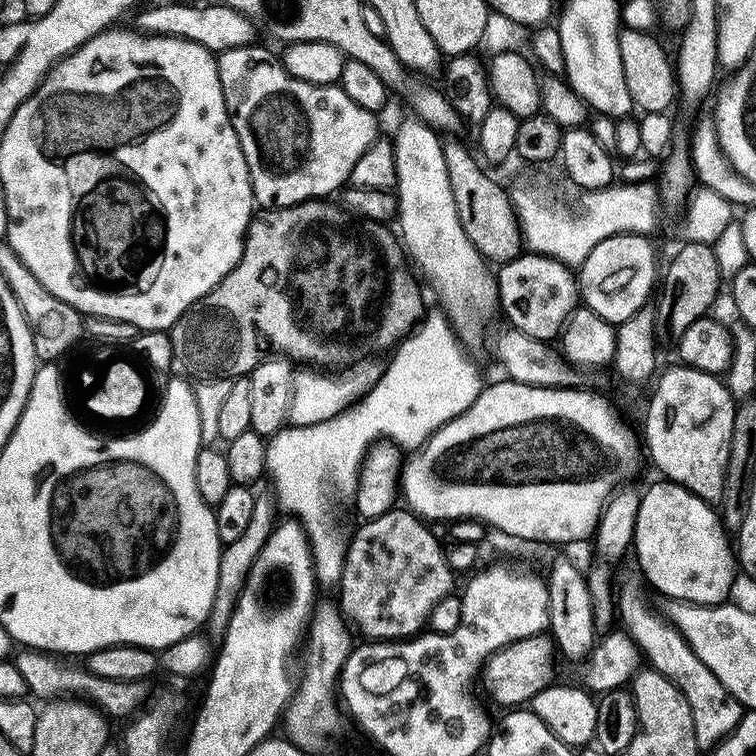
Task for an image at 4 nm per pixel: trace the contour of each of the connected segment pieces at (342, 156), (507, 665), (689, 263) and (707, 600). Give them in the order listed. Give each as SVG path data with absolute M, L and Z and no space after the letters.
M260 47L235 48L229 52L219 53L218 56L220 62L218 74L222 78L222 94L226 98L226 106L228 107L228 113L232 119L234 130L242 142L242 154L246 154L246 166L250 166L250 178L252 179L252 189L256 195L257 205L264 210L293 208L299 204L307 204L310 200L324 200L325 198L331 197L328 196L331 192L334 192L334 194L339 193L351 181L354 166L358 166L358 162L362 162L364 155L377 142L377 113L362 110L362 106L358 106L358 102L354 102L354 98L347 96L343 88L339 86L318 86L317 84L302 82L298 78L294 78L284 69L284 65L278 59L278 56Z
M551 635L526 638L522 642L503 648L489 660L482 673L482 684L488 687L488 692L498 707L504 708L503 710L516 710L521 706L531 705L533 698L542 694L542 690L553 687L556 660L558 661L558 649Z
M689 242L685 243L684 246L685 248L673 258L672 265L669 268L667 265L666 271L662 276L662 287L658 292L658 300L660 296L660 302L658 301L655 305L658 332L661 337L673 336L673 338L679 338L684 336L686 330L690 330L690 326L694 326L694 322L705 319L711 313L708 311L715 306L716 299L720 296L722 277L715 247L711 244L694 244Z
M659 482L647 493L643 493L640 509L638 510L637 516L637 528L636 528L636 537L634 543L634 556L640 559L640 568L644 571L644 576L661 592L662 595L668 596L669 601L672 602L683 602L686 604L723 604L729 599L728 596L732 592L732 587L736 584L736 572L738 576L738 556L734 551L734 544L728 541L729 533L724 527L724 522L721 517L718 515L717 509L711 504L707 504L702 498L698 498L694 494L690 494L690 490L686 490L682 486L671 482Z

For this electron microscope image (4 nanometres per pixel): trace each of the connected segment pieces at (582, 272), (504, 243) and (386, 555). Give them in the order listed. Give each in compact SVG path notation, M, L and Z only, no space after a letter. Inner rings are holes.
M621 235L610 237L595 247L585 264L578 269L580 299L598 318L619 326L650 304L662 272L656 248L649 237ZM653 291L653 292L652 292ZM652 296L652 298L651 298Z
M460 138L445 139L443 145L446 170L450 170L450 186L454 186L454 202L458 202L458 214L462 218L462 226L470 242L474 242L474 246L483 254L485 260L496 266L506 265L518 259L526 248L520 220L512 204L509 189L507 187L504 189L498 181L491 180L484 173L485 165L479 159L476 161L472 157L471 150L456 139Z
M395 508L384 516L365 521L353 540L347 545L347 558L344 560L343 578L338 588L338 607L345 621L370 642L388 643L392 640L406 640L419 635L432 619L436 609L446 597L455 593L457 573L447 560L444 546L425 521L404 508Z

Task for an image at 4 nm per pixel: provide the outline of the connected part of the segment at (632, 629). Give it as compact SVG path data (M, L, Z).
M632 588L619 589L618 592L618 620L623 631L632 637L633 642L639 646L643 659L648 660L653 669L661 672L690 702L690 714L694 714L694 730L698 738L698 746L701 750L711 750L724 741L734 730L738 730L738 722L742 722L745 708L740 705L738 698L714 678L714 670L690 650L686 638L668 623L663 615L655 616L652 612L647 612L640 605L640 600L636 597L636 592Z

